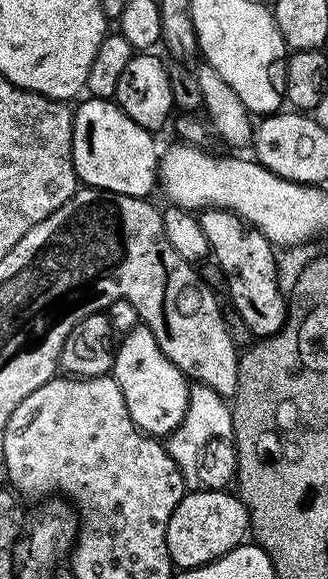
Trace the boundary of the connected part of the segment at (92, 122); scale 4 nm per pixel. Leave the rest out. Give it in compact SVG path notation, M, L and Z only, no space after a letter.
M84 98L84 103L74 108L73 114L73 153L71 160L80 184L95 187L98 191L108 191L118 195L128 195L142 199L150 196L150 191L157 187L159 178L160 148L155 148L156 136L147 131L137 121L133 121L120 107L109 99Z

